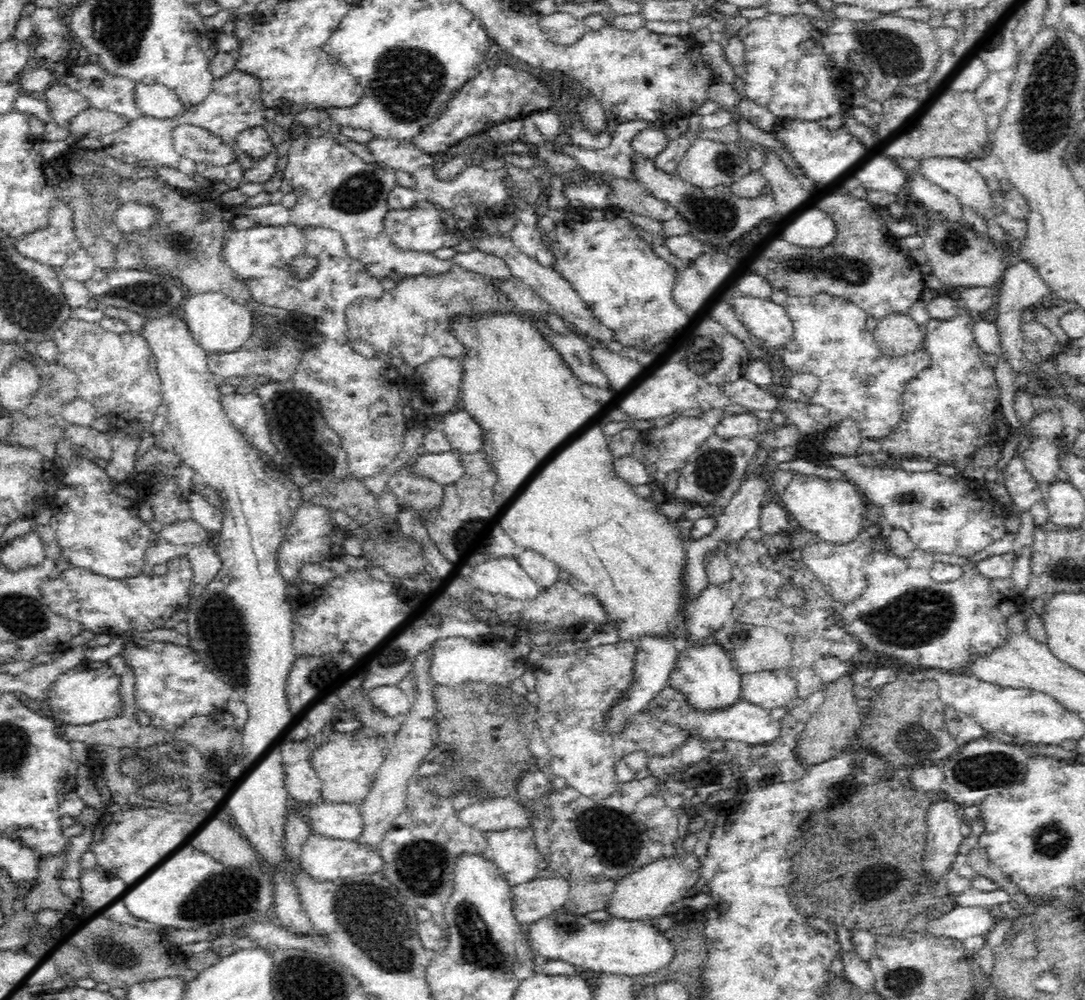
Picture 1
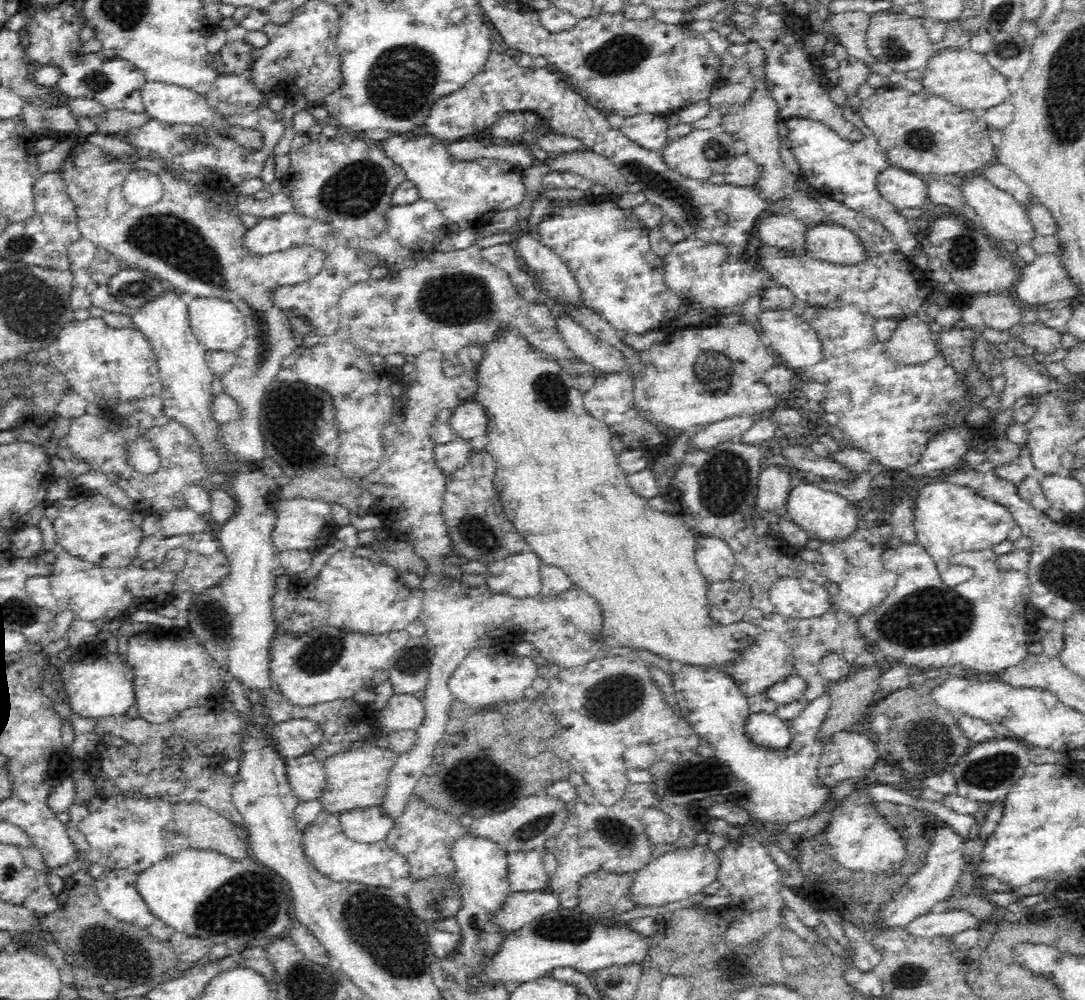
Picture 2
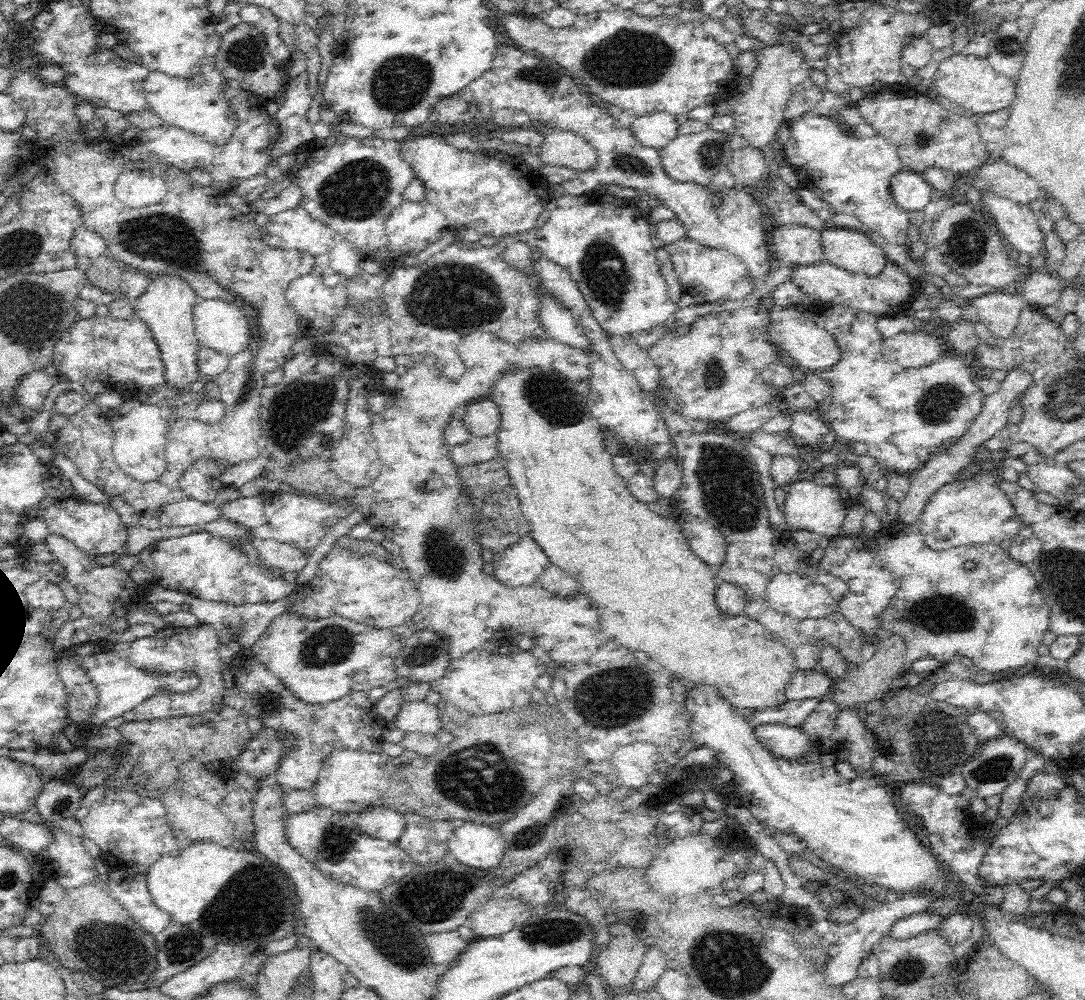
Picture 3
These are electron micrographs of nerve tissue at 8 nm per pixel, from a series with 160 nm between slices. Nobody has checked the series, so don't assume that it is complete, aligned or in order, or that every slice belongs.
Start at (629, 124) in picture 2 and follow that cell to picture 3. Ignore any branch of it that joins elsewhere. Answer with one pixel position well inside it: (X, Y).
(656, 130)

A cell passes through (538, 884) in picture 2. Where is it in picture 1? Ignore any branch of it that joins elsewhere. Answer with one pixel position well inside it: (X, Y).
(514, 852)

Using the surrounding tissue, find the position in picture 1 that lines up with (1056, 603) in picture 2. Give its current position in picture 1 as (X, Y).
(1053, 600)

